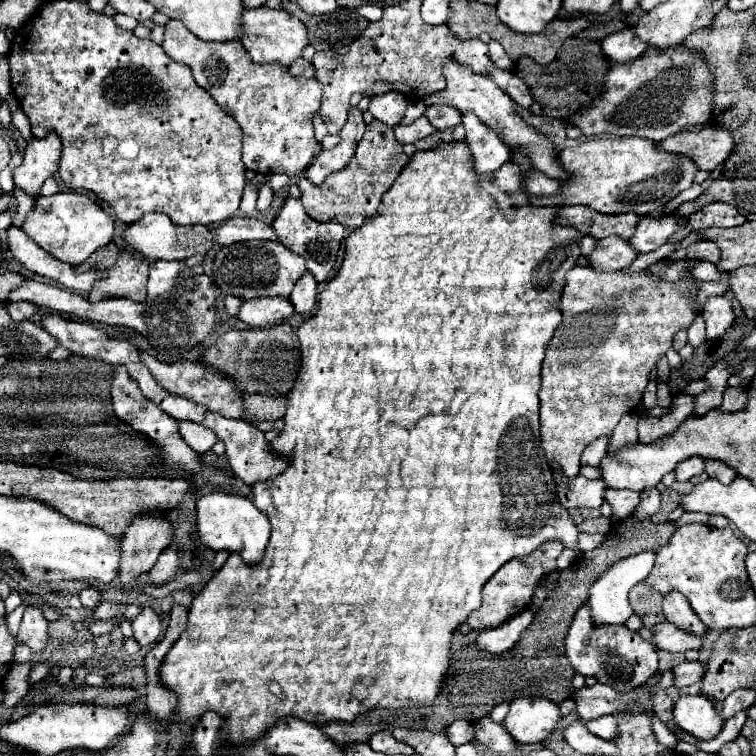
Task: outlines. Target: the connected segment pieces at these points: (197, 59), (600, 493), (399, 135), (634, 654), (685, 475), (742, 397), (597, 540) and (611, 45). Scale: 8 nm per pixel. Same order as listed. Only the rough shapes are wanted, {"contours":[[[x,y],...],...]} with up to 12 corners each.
{"contours":[[[168,20],[162,46],[244,132],[242,162],[296,176],[322,84]],[[578,474],[558,486],[564,508],[600,508],[604,480]],[[424,116],[416,122],[394,126],[396,140],[414,144],[434,128]],[[586,604],[566,636],[578,674],[630,692],[658,672],[650,642],[592,624]],[[704,458],[680,462],[674,470],[678,482],[704,472]],[[726,388],[720,410],[736,412],[746,404],[746,388]],[[582,534],[580,548],[594,550],[606,540],[606,534]],[[632,26],[602,40],[610,62],[632,62],[646,52]]]}

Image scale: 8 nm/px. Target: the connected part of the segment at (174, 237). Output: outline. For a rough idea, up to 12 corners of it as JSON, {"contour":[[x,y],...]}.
{"contour":[[146,214],[124,240],[144,258],[206,256],[214,234],[200,224],[178,226]]}

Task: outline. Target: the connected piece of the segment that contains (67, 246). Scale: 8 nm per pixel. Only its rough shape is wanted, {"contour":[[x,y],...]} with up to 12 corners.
{"contour":[[90,196],[36,200],[22,230],[54,258],[82,264],[112,240]]}

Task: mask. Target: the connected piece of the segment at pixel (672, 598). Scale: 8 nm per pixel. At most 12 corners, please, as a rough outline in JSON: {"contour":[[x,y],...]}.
{"contour":[[666,592],[662,610],[668,622],[694,634],[706,626],[678,592]]}

